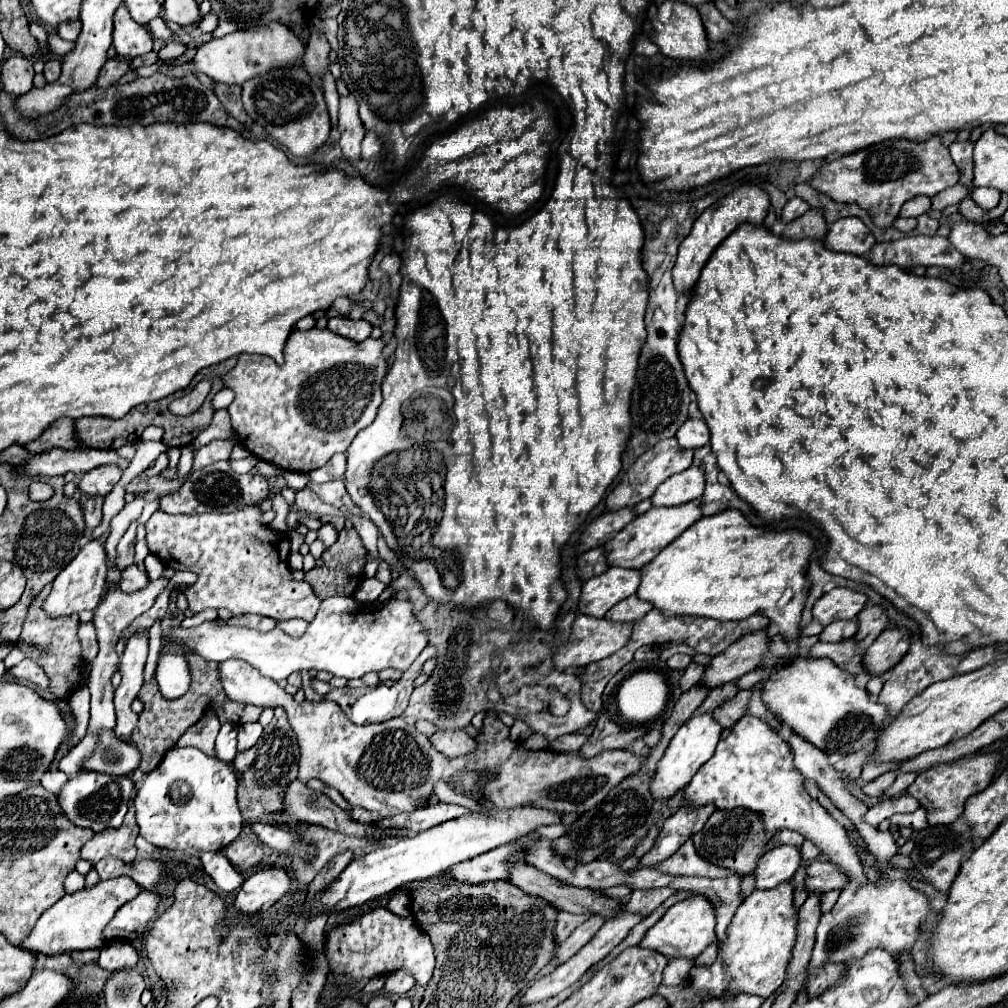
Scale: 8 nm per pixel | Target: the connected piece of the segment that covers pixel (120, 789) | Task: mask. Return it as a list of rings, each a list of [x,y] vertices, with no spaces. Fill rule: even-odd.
[[[82,771],[64,783],[56,797],[58,797],[58,805],[64,809],[64,815],[74,825],[88,827],[94,833],[98,833],[102,829],[122,825],[122,819],[128,811],[128,799],[130,799],[132,787],[134,783],[130,777],[112,777],[112,775]]]

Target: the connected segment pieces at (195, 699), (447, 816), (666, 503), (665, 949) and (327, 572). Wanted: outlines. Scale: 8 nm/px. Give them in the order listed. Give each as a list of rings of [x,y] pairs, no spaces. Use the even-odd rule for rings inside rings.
[[[188,655],[188,661],[190,661],[190,677],[192,677],[192,683],[190,683],[190,689],[180,697],[180,699],[162,699],[162,693],[156,685],[156,679],[148,681],[142,685],[140,693],[138,693],[138,699],[144,703],[144,709],[140,713],[140,721],[136,725],[136,733],[132,733],[132,741],[138,745],[138,749],[142,751],[142,763],[140,763],[140,771],[148,773],[152,771],[164,757],[164,753],[178,741],[178,737],[188,729],[192,727],[208,707],[212,707],[216,712],[220,723],[248,723],[248,721],[258,721],[260,717],[260,711],[264,707],[256,707],[256,705],[248,705],[248,703],[236,703],[236,701],[230,701],[224,689],[222,689],[222,683],[220,683],[220,675],[218,675],[218,663],[212,663],[212,661],[204,661],[202,657],[198,655]]]
[[[436,803],[436,805],[424,807],[424,809],[418,809],[412,813],[398,813],[392,819],[380,821],[378,825],[380,827],[398,827],[398,829],[406,829],[410,833],[420,833],[424,829],[436,827],[444,821],[450,821],[450,819],[456,819],[456,817],[462,817],[468,813],[472,813],[472,811],[466,807],[460,807],[460,805]]]
[[[690,467],[678,475],[668,477],[650,497],[652,507],[676,507],[700,499],[704,493],[704,471]]]
[[[690,895],[688,899],[672,905],[668,913],[652,929],[648,929],[648,933],[642,937],[640,947],[662,953],[668,959],[674,957],[696,959],[706,949],[706,945],[710,945],[716,939],[714,927],[716,927],[716,919],[714,919],[712,903],[704,895]]]
[[[342,529],[338,535],[338,541],[326,549],[326,561],[322,567],[314,567],[312,571],[306,573],[306,581],[312,585],[316,597],[326,599],[326,597],[334,597],[334,595],[352,595],[362,577],[364,577],[364,565],[368,561],[368,553],[362,547],[362,539],[356,533],[356,529]]]

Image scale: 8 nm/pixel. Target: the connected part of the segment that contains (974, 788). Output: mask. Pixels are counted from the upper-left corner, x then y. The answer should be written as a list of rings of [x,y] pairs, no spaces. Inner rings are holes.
[[[994,753],[974,755],[974,757],[958,759],[952,763],[940,763],[934,769],[920,773],[916,777],[916,781],[908,787],[908,793],[918,799],[920,807],[926,809],[928,825],[932,825],[932,827],[934,825],[950,825],[952,821],[956,821],[962,815],[966,799],[984,791],[992,783],[996,763],[998,763],[998,755],[994,755]]]

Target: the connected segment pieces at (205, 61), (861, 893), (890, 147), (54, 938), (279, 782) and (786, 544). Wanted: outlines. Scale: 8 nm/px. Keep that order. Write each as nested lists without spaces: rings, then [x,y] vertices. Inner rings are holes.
[[[268,23],[260,29],[246,29],[246,31],[236,31],[230,33],[228,37],[222,39],[212,39],[210,43],[204,43],[196,51],[196,59],[192,63],[184,65],[172,65],[170,69],[162,69],[170,77],[182,77],[190,75],[194,71],[206,73],[210,79],[218,83],[238,83],[242,85],[244,81],[252,79],[254,75],[266,73],[270,67],[280,67],[280,65],[300,65],[300,57],[304,57],[304,45],[300,39],[282,23]]]
[[[878,879],[878,885],[848,883],[842,889],[834,909],[820,917],[808,975],[812,969],[818,969],[828,961],[840,963],[852,957],[862,957],[874,947],[882,947],[894,957],[906,953],[918,937],[918,927],[926,919],[928,907],[930,899],[922,891],[912,889],[906,881]]]
[[[934,135],[924,143],[892,139],[866,147],[858,153],[838,157],[830,163],[824,163],[816,171],[816,175],[808,179],[808,183],[818,193],[824,193],[838,203],[856,203],[858,207],[868,211],[876,227],[886,229],[892,227],[900,207],[908,199],[916,195],[934,197],[946,187],[956,185],[958,177],[960,177],[958,167],[954,165],[948,149],[942,145],[940,137]]]
[[[128,877],[108,879],[100,881],[92,889],[76,891],[74,895],[64,895],[58,903],[52,905],[34,925],[26,941],[22,941],[18,947],[24,951],[40,953],[40,955],[56,955],[64,951],[82,951],[82,949],[98,949],[102,947],[102,929],[112,921],[116,911],[134,899],[142,891],[140,885],[130,881]]]
[[[276,707],[272,723],[264,727],[264,733],[260,735],[256,745],[244,753],[238,753],[234,759],[234,767],[240,773],[238,805],[242,811],[244,825],[252,825],[270,813],[282,811],[284,793],[298,775],[298,759],[300,759],[300,751],[298,751],[296,735],[286,719],[284,709]]]
[[[726,509],[712,517],[698,519],[670,545],[666,545],[650,563],[646,563],[640,569],[642,581],[636,595],[642,601],[652,601],[652,605],[666,617],[692,615],[692,617],[712,617],[718,621],[742,621],[754,613],[764,613],[772,623],[780,625],[780,631],[788,641],[790,649],[788,657],[792,657],[798,653],[796,637],[800,635],[798,623],[808,595],[806,567],[812,547],[814,547],[812,539],[800,531],[770,531],[764,527],[752,527],[748,525],[746,517],[740,511]],[[786,589],[794,591],[796,601],[790,601],[786,607],[780,609],[776,603]]]

